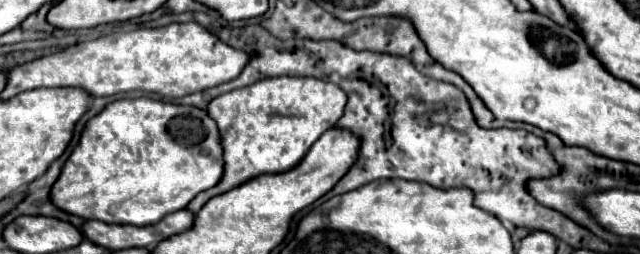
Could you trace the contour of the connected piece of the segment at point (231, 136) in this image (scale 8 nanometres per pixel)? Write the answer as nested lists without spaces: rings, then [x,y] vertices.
[[[269,77],[253,85],[215,97],[207,111],[219,125],[225,149],[225,173],[221,181],[201,191],[187,209],[197,213],[211,197],[225,193],[261,173],[283,173],[295,167],[311,145],[333,125],[337,125],[347,103],[345,91],[329,81],[315,77]]]

